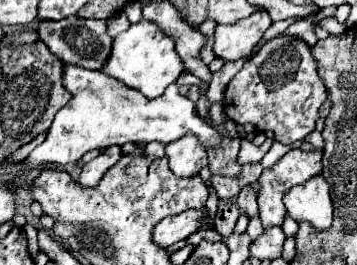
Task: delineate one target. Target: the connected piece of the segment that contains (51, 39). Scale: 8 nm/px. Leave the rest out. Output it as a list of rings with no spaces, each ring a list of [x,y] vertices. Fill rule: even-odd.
[[[78,16],[60,20],[60,22],[40,22],[40,40],[50,48],[52,54],[62,58],[68,64],[78,64],[88,70],[100,70],[110,58],[112,38],[106,32],[106,22],[102,20],[84,20]]]

